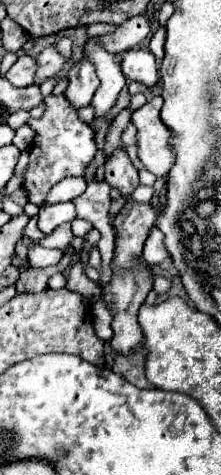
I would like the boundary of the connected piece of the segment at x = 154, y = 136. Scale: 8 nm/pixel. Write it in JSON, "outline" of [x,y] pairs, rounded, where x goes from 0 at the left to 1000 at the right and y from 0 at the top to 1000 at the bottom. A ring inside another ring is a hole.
{"outline":[[[697,196],[652,225],[597,238],[597,259],[615,259],[624,335],[706,373],[760,368],[787,343],[787,326],[760,309],[769,280],[724,251],[724,229],[733,229],[733,204]]]}

